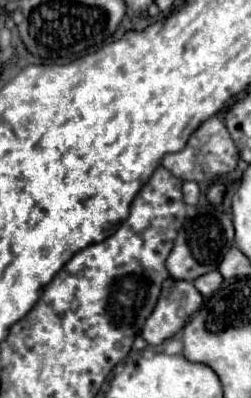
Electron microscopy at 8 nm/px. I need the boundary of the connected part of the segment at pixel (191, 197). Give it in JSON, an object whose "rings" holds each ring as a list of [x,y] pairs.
{"rings":[[[193,181],[183,183],[183,199],[185,199],[187,205],[197,205],[197,199],[199,199],[199,185],[193,183]]]}

